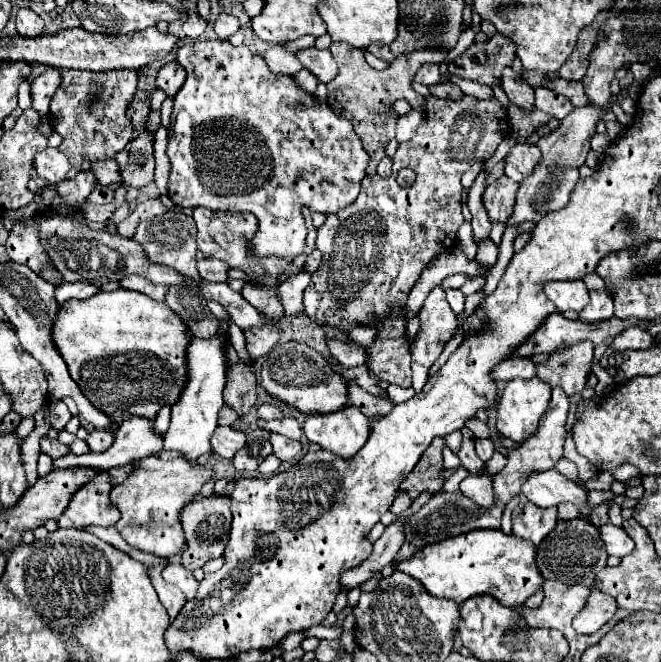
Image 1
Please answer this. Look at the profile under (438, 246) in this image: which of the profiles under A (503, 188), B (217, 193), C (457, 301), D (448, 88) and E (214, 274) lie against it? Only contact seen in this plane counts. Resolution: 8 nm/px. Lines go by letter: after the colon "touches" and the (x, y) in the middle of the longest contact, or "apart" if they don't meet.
A: apart
B: touches (353, 201)
C: apart
D: touches (448, 98)
E: apart

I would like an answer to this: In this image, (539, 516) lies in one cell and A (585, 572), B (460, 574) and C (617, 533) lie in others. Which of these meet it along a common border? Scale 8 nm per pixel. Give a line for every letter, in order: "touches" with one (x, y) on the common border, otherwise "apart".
A: touches (549, 533)
B: touches (524, 539)
C: apart

